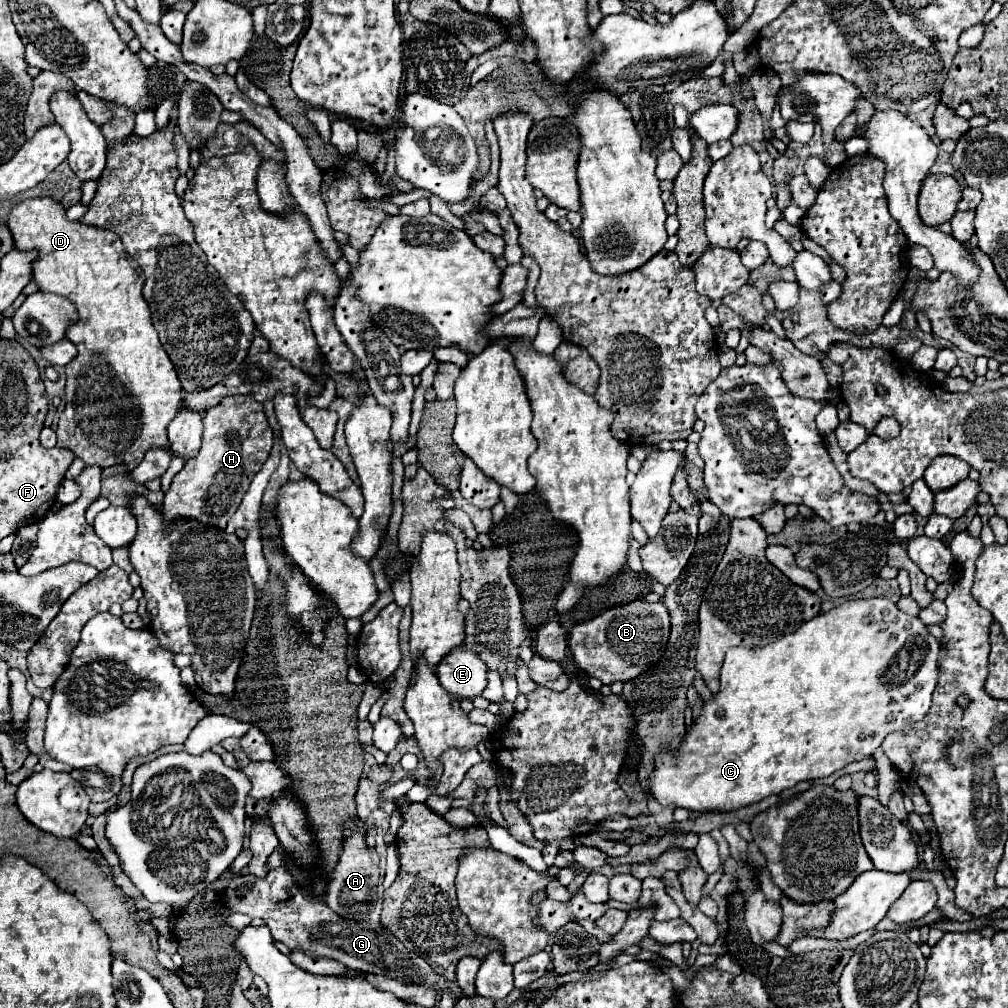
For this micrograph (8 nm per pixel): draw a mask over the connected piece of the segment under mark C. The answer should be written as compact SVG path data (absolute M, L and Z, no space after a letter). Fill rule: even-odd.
M871 597L871 599L853 599L845 601L839 607L833 607L827 613L819 613L815 619L803 623L795 633L785 635L783 639L767 645L767 647L757 647L757 649L745 649L745 647L733 647L727 651L723 667L721 667L721 691L719 695L705 703L701 709L701 717L697 719L697 725L689 729L689 735L683 739L683 745L677 747L677 751L671 755L669 751L659 753L655 761L655 771L651 775L651 785L649 791L655 795L655 799L661 805L675 805L675 807L685 807L685 809L695 809L695 811L735 811L745 805L753 805L761 801L763 797L777 795L785 789L795 787L799 781L809 781L809 779L823 779L829 777L831 773L843 769L845 765L853 761L867 759L875 753L875 749L881 745L881 741L889 733L909 733L911 727L921 721L929 707L931 707L931 693L937 685L939 677L939 639L935 639L929 633L929 627L919 619L903 613L893 601L887 597ZM889 677L897 677L897 685L891 683Z

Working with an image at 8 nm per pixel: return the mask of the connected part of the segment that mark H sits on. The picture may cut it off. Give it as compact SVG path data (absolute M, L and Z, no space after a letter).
M229 395L219 405L209 407L203 415L201 449L195 457L189 457L185 467L175 475L161 505L163 517L167 521L187 517L225 529L255 473L267 461L271 445L273 429L269 427L265 409L249 395Z

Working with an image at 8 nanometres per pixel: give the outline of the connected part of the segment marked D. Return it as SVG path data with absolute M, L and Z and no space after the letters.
M37 197L15 205L7 225L19 251L37 251L37 259L33 259L33 281L39 291L67 297L79 313L79 319L65 331L65 337L75 343L79 353L65 367L67 405L57 425L57 447L71 449L85 465L97 465L101 469L123 465L125 471L133 471L151 447L169 449L167 425L181 407L183 389L169 355L159 343L157 331L151 325L149 307L141 295L145 275L141 267L125 255L121 239L111 231L67 221L65 209L51 197Z

